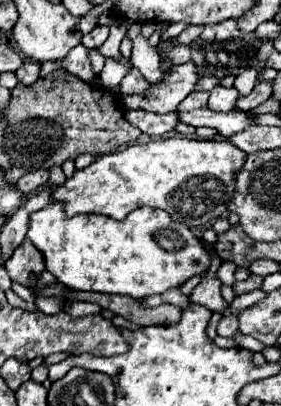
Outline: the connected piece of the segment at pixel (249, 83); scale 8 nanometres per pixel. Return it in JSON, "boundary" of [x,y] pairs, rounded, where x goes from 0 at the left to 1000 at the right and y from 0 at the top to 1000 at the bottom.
{"boundary":[[[883,167],[883,172],[868,172],[861,182],[840,187],[840,197],[833,197],[833,217],[840,217],[861,236],[890,232],[897,217],[904,217],[904,207],[911,207],[911,187],[918,187],[911,167]]]}

